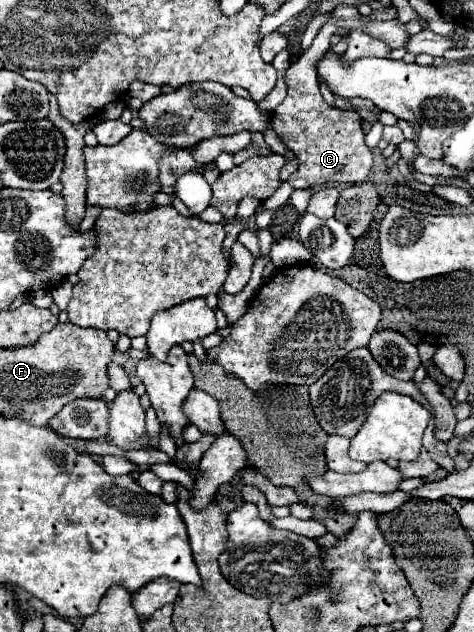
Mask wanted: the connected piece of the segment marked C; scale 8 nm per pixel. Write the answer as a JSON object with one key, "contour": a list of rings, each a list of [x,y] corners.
{"contour":[[[324,24],[316,34],[312,46],[294,62],[284,74],[288,94],[284,102],[270,114],[276,134],[290,146],[298,158],[298,170],[292,174],[294,188],[318,188],[326,182],[364,182],[372,168],[372,152],[364,144],[364,132],[360,126],[360,114],[354,110],[340,110],[324,102],[318,78],[316,64],[330,48],[332,34],[346,34],[348,30],[336,28],[336,24]]]}

